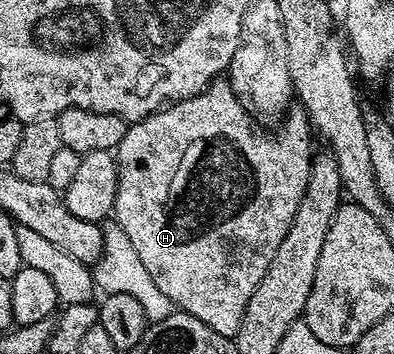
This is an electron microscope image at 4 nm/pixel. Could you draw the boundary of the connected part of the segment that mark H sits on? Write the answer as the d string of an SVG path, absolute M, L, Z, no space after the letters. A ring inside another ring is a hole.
M218 78L199 94L170 103L161 111L152 112L147 118L130 123L123 134L123 142L119 142L115 150L117 193L112 211L115 223L123 230L123 234L127 234L127 238L131 238L131 246L135 246L135 254L139 254L147 274L155 278L155 286L159 286L159 290L167 294L174 309L199 318L199 322L211 326L211 330L230 338L236 337L247 302L251 302L251 294L255 294L255 286L259 286L259 278L267 274L267 266L271 266L271 258L275 258L275 250L279 250L279 242L283 242L295 218L295 212L299 210L299 202L307 190L307 178L311 174L315 155L315 147L313 148L315 129L301 106L290 107L285 112L280 121L282 132L277 132L274 136L257 132L252 119L254 120L254 117L250 109L238 99L228 79Z

